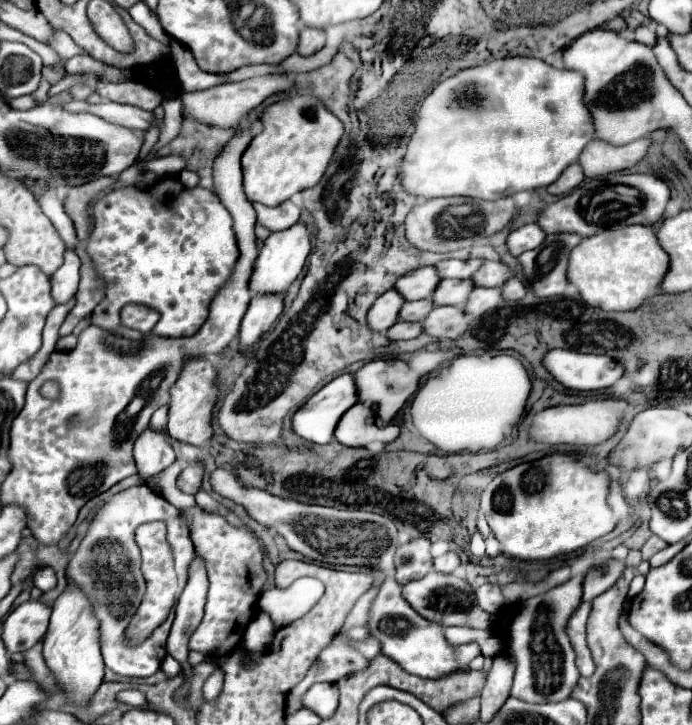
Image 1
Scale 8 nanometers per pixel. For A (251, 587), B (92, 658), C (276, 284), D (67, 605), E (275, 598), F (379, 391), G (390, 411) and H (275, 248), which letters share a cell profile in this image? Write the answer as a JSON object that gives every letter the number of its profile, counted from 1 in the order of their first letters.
{"A":1,"B":2,"C":3,"D":2,"E":4,"F":5,"G":5,"H":3}

